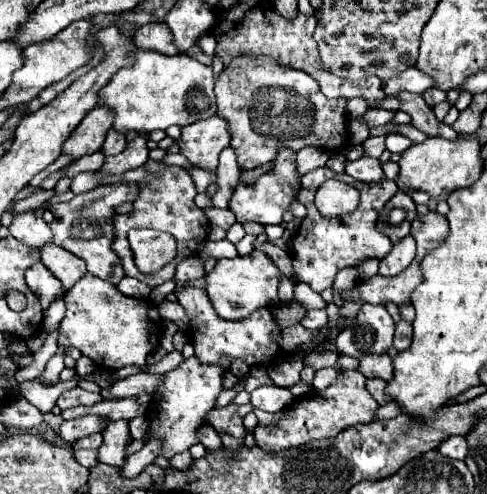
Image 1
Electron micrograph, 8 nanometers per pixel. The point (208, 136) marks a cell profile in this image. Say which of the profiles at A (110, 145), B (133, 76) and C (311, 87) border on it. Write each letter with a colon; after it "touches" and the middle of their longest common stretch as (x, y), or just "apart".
A: apart
B: touches (198, 119)
C: touches (227, 127)

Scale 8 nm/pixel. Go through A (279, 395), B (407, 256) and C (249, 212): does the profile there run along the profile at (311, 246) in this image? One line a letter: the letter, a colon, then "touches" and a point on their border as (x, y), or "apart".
A: apart
B: touches (387, 254)
C: touches (299, 188)

